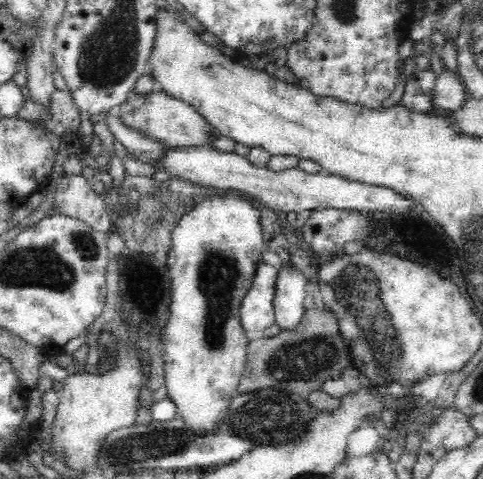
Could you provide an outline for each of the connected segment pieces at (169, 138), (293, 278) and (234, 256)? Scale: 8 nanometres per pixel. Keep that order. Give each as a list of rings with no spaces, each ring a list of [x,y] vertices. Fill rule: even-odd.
[[[161,89],[146,94],[132,91],[118,110],[122,124],[136,128],[143,136],[152,136],[170,148],[211,146],[213,136],[218,133],[193,106],[166,94]]]
[[[282,263],[282,268],[277,274],[277,285],[274,295],[274,315],[275,323],[280,326],[280,330],[292,330],[305,316],[308,311],[309,295],[304,290],[307,279],[293,263]]]
[[[212,196],[200,199],[186,215],[182,215],[179,219],[178,225],[171,231],[172,233],[172,249],[176,252],[176,262],[169,270],[171,280],[171,295],[170,306],[168,306],[169,314],[168,321],[165,324],[165,333],[162,337],[164,344],[164,355],[162,356],[163,366],[162,375],[165,378],[165,387],[168,392],[168,398],[175,404],[178,418],[182,419],[184,426],[193,430],[196,435],[202,434],[216,434],[218,424],[222,422],[222,418],[226,416],[226,410],[230,406],[230,400],[237,394],[236,388],[242,378],[243,370],[245,368],[247,346],[251,337],[247,336],[245,330],[241,327],[240,306],[245,294],[248,292],[252,281],[255,277],[255,270],[257,264],[262,260],[262,253],[266,251],[263,242],[263,226],[261,224],[260,210],[257,210],[252,204],[248,204],[248,200],[240,200],[236,196]]]

